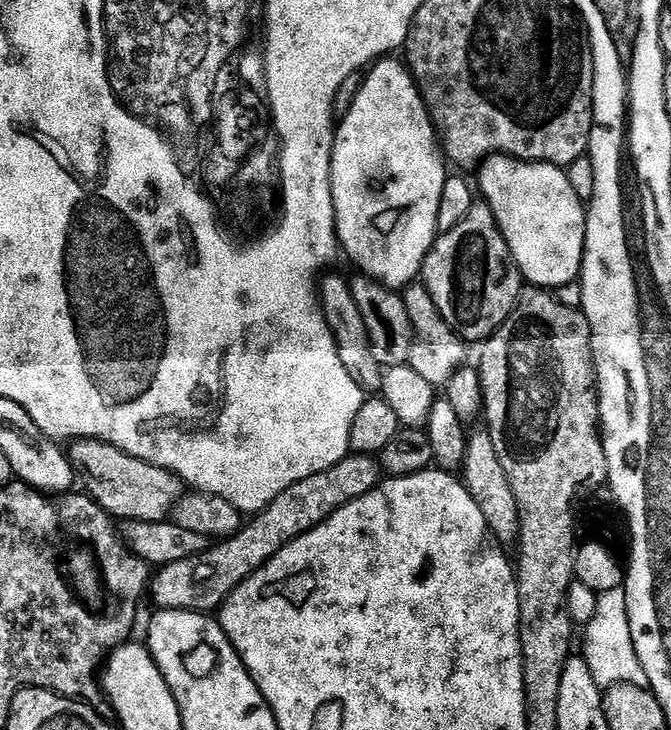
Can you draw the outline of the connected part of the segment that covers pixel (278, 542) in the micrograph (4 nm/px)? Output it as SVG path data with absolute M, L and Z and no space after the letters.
M344 456L342 462L330 466L330 470L322 470L322 474L310 474L310 478L294 482L294 486L286 486L286 490L282 490L274 502L255 513L231 536L213 543L207 552L182 562L163 565L153 575L150 600L152 596L157 604L155 607L160 610L169 608L183 612L215 613L228 595L242 586L242 582L249 580L259 568L266 566L266 562L270 562L278 550L326 522L326 518L342 510L342 506L362 498L362 494L370 494L370 490L381 483L382 465L376 456Z

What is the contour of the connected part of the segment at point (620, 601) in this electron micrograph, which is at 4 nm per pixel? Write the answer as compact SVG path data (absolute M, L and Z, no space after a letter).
M623 587L606 590L595 597L596 609L584 628L584 650L582 657L589 664L594 682L601 690L607 690L619 684L629 684L639 688L648 688L646 670L634 650L634 638L630 634L632 617L626 606L626 594Z

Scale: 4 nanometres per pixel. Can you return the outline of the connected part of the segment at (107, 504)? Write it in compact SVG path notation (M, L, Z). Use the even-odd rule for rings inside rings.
M76 438L69 444L66 455L79 483L80 480L84 483L83 491L95 498L117 521L137 524L169 519L172 507L182 495L182 482L173 472L134 458L105 440Z

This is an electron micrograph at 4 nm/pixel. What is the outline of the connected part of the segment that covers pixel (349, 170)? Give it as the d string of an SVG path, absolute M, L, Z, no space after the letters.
M381 58L367 69L366 75L368 77L366 75L363 77L350 110L335 125L332 142L332 201L334 202L334 214L336 215L336 238L342 252L345 252L356 263L361 264L364 267L361 269L367 275L374 276L380 284L385 284L387 288L400 290L421 275L424 259L428 257L428 251L432 249L432 245L436 242L439 203L442 199L443 184L448 179L449 173L444 171L446 157L436 135L436 128L432 124L432 117L428 115L428 107L424 105L424 100L420 96L420 91L416 88L416 82L413 80L411 72L399 59L397 60L396 58Z

